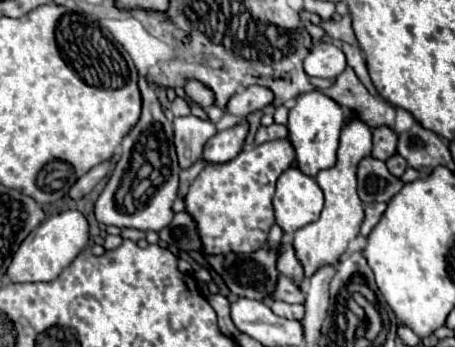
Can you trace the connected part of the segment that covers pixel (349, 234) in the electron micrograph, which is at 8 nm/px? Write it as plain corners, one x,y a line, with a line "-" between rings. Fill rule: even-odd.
347,121
341,131
341,145
337,151
337,163
331,169
323,169
317,175
317,183
325,193
325,207
321,211
321,217
301,229
293,235
293,247
297,253
297,259
305,267
305,275
309,277
325,263
337,263
341,253
347,249
347,243
357,237
359,225
363,221
363,203
357,195
357,165
361,159
369,157
373,149
371,141
371,129
369,125
361,125
361,121

